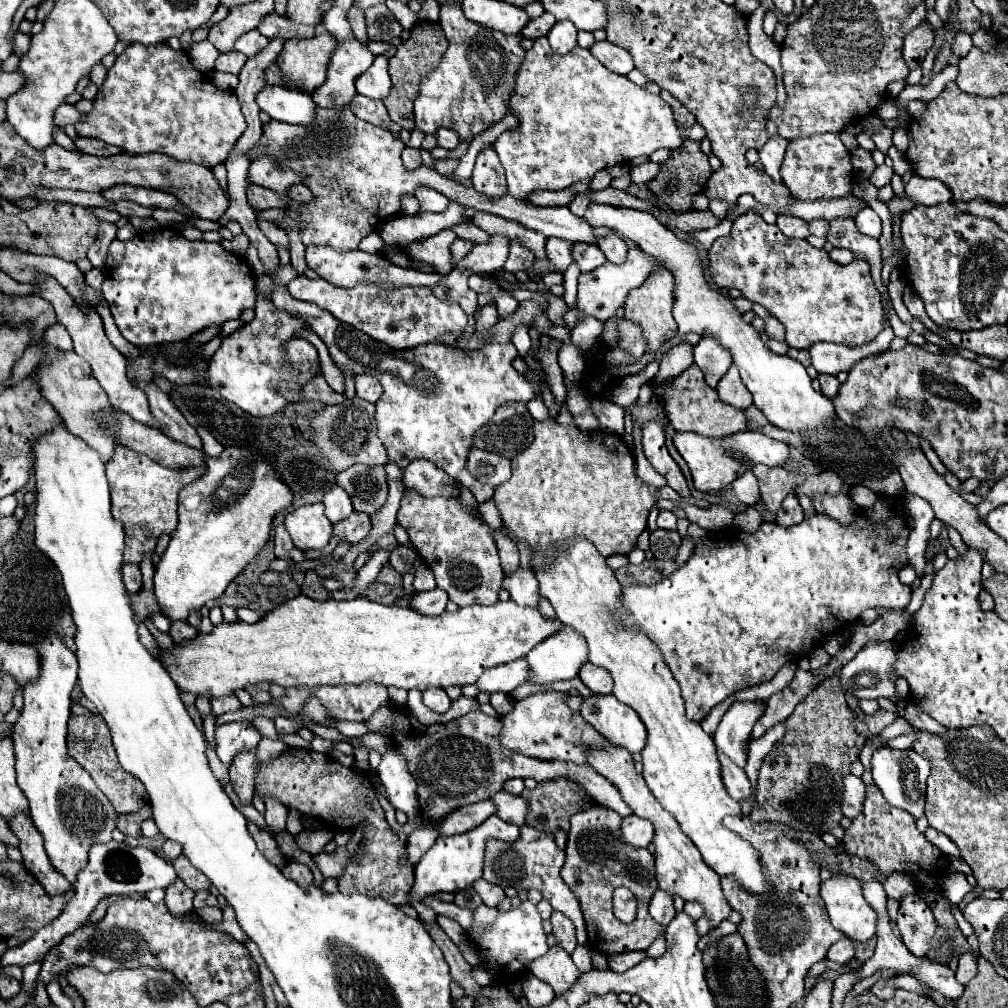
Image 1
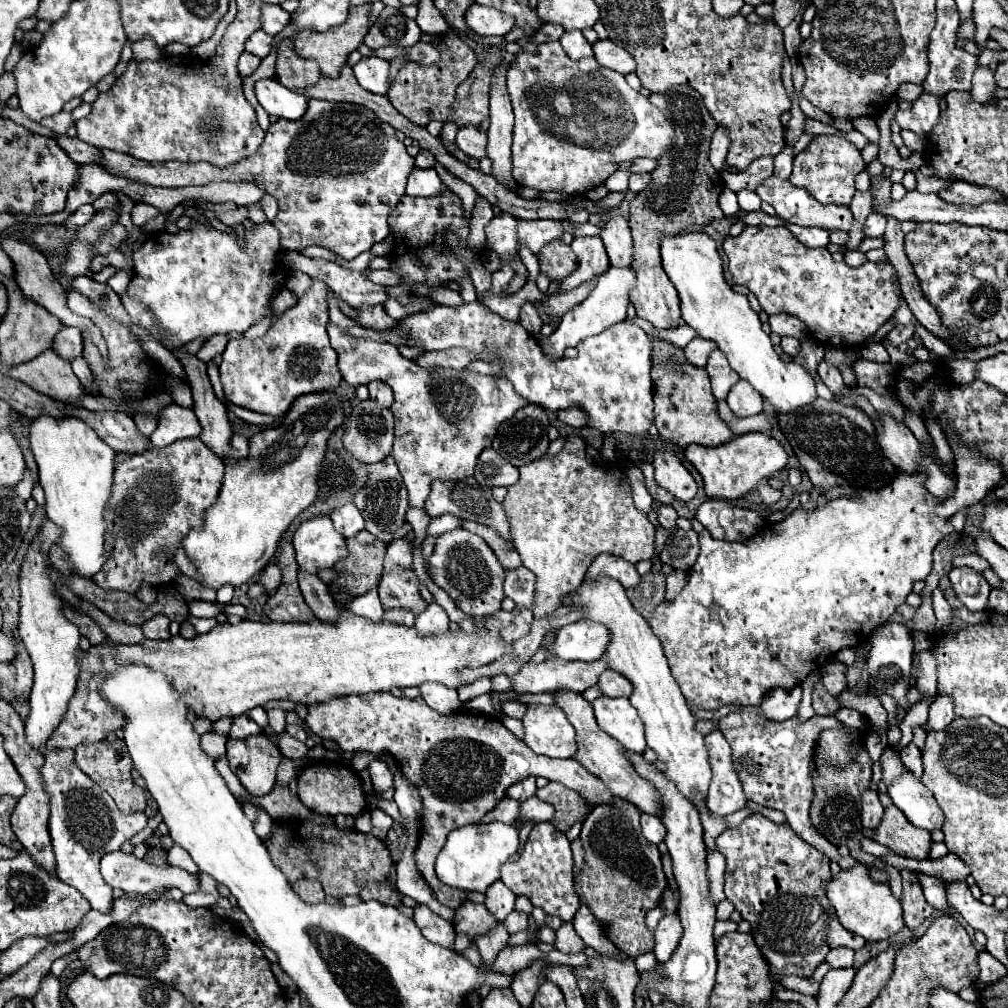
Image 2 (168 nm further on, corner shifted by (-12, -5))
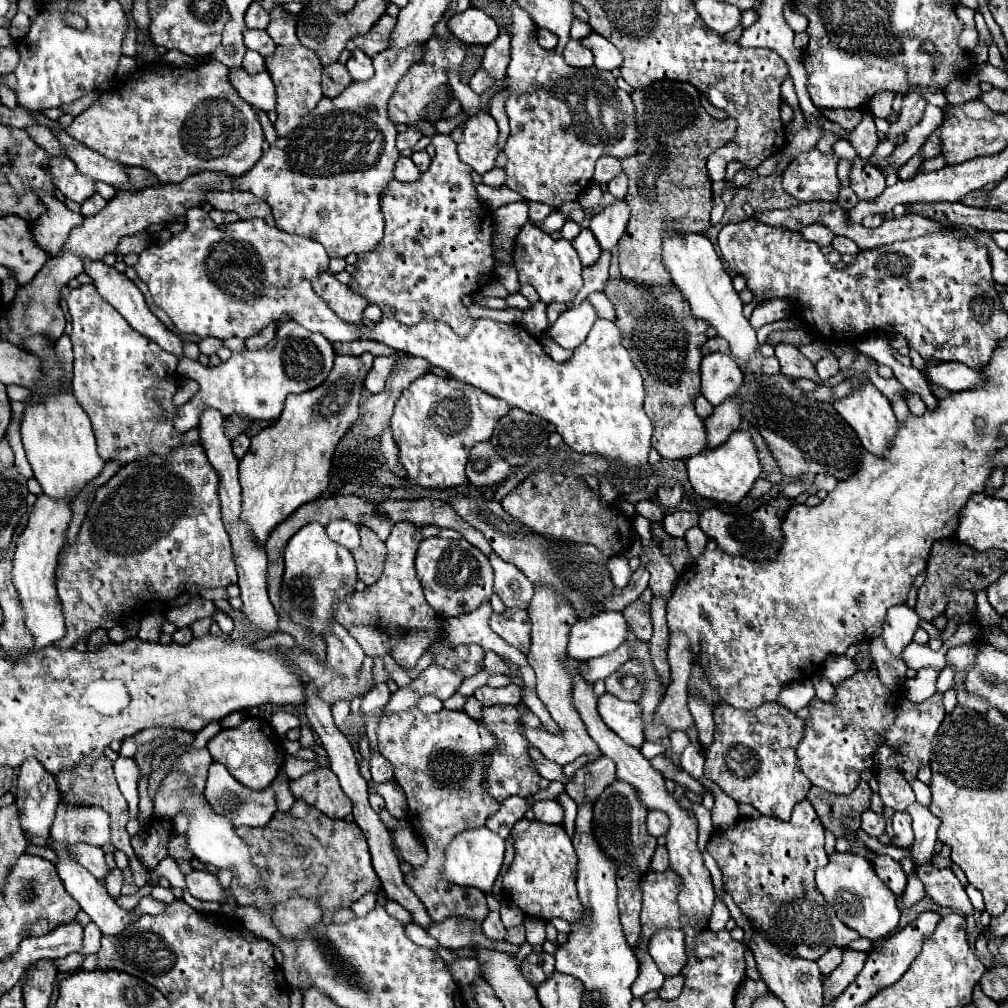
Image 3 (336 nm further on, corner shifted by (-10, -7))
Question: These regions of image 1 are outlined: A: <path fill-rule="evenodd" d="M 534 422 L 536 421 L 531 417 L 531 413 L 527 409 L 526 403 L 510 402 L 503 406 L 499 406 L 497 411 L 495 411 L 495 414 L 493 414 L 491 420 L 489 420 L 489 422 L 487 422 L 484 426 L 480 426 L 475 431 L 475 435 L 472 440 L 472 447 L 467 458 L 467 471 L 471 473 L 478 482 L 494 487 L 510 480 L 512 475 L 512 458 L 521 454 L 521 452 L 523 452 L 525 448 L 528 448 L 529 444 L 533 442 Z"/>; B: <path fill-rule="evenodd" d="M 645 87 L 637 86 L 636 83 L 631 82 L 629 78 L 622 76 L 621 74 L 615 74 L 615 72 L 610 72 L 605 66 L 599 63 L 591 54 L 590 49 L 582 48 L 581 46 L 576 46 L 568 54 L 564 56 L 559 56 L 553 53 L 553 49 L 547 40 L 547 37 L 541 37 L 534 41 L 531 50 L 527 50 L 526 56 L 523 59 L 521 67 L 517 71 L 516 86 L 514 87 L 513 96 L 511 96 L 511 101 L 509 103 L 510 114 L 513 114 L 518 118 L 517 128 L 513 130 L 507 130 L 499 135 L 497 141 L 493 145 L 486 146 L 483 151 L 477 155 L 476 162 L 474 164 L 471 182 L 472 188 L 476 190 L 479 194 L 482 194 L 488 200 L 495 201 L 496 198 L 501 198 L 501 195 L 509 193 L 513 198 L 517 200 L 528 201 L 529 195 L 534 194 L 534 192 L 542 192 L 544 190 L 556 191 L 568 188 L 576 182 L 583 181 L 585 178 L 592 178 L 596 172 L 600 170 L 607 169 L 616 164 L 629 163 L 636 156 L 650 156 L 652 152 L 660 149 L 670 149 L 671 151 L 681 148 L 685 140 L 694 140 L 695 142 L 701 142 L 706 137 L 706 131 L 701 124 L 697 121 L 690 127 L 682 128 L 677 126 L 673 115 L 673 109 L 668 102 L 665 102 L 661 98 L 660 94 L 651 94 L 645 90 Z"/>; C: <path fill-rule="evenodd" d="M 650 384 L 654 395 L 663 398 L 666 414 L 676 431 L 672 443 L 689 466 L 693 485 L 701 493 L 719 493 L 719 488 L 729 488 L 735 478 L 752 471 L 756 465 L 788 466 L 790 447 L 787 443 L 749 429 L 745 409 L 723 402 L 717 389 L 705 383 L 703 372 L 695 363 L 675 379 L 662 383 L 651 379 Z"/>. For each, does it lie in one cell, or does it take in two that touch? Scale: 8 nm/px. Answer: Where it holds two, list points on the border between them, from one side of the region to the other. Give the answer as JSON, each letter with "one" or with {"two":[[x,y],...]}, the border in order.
{"A":{"two":[[471,448],[477,447],[494,452],[511,460]]},"B":{"two":[[492,145],[491,147],[498,156],[503,169],[508,192]]},"C":{"two":[[750,429],[736,431],[720,437],[711,437],[695,431],[676,432]]}}

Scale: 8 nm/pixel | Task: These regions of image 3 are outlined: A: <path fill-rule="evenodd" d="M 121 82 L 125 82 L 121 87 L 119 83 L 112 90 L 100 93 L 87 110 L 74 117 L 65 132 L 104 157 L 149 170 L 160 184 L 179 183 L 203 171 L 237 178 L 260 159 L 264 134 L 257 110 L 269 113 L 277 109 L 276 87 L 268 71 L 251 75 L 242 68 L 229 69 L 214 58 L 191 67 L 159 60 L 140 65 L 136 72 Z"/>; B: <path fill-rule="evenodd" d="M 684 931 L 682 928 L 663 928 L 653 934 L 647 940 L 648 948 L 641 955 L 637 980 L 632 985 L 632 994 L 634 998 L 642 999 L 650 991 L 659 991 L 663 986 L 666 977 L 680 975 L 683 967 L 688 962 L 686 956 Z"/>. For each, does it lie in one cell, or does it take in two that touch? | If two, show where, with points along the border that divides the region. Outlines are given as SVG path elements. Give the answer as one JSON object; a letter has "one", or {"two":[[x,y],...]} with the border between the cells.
{"A":{"two":[[229,69],[227,75],[230,83],[256,110]]},"B":{"two":[[646,952],[656,965],[665,977]]}}

